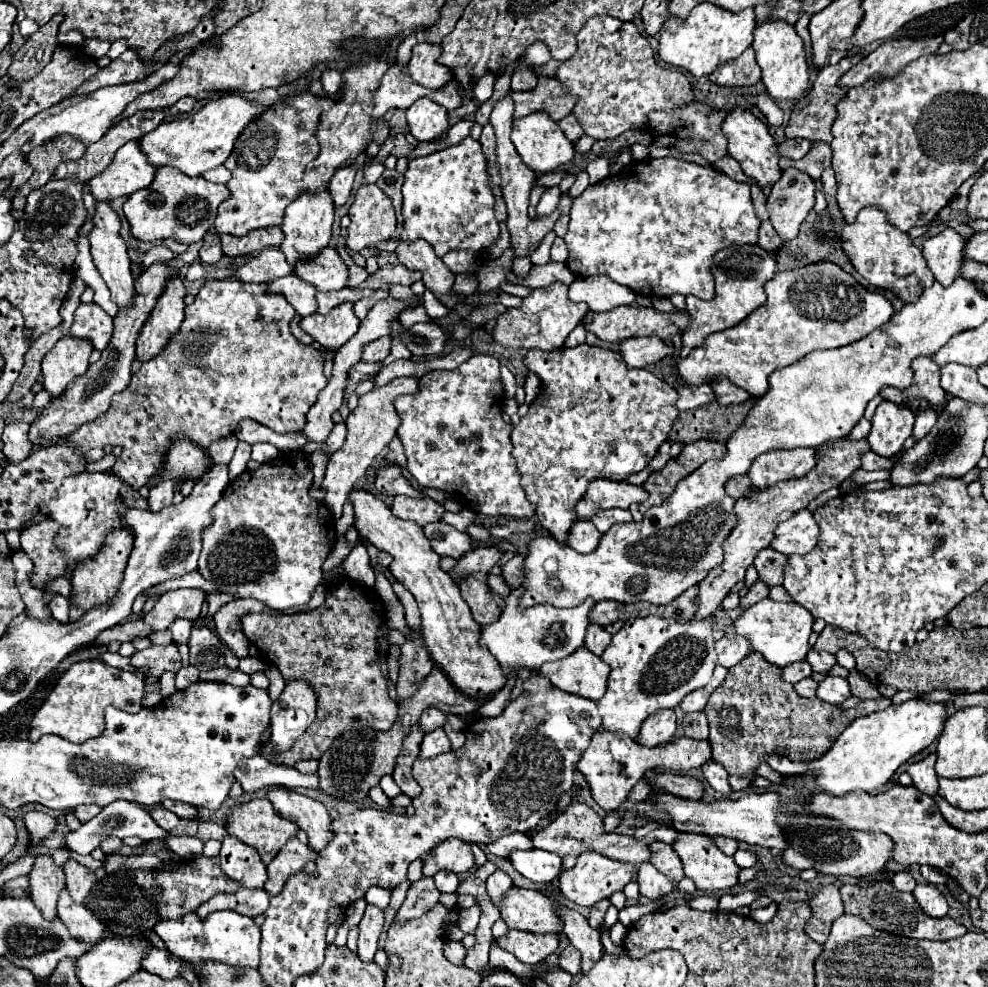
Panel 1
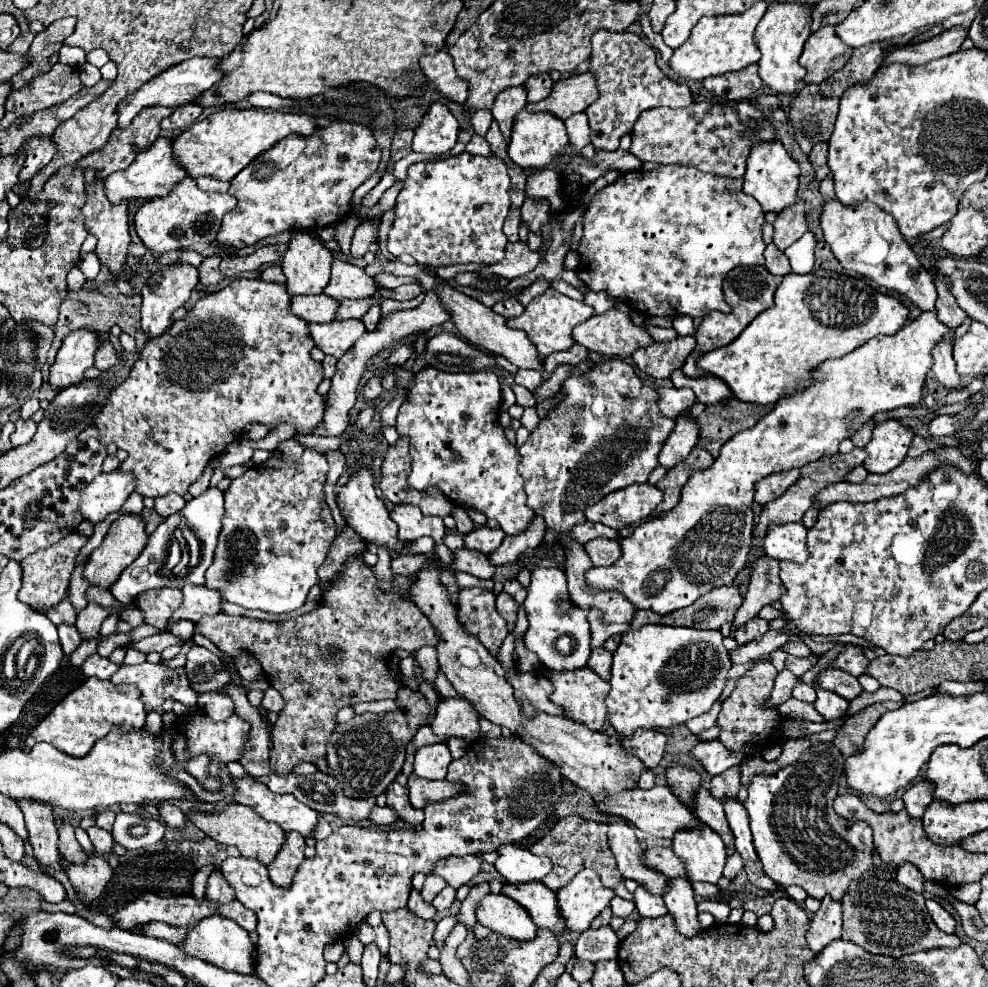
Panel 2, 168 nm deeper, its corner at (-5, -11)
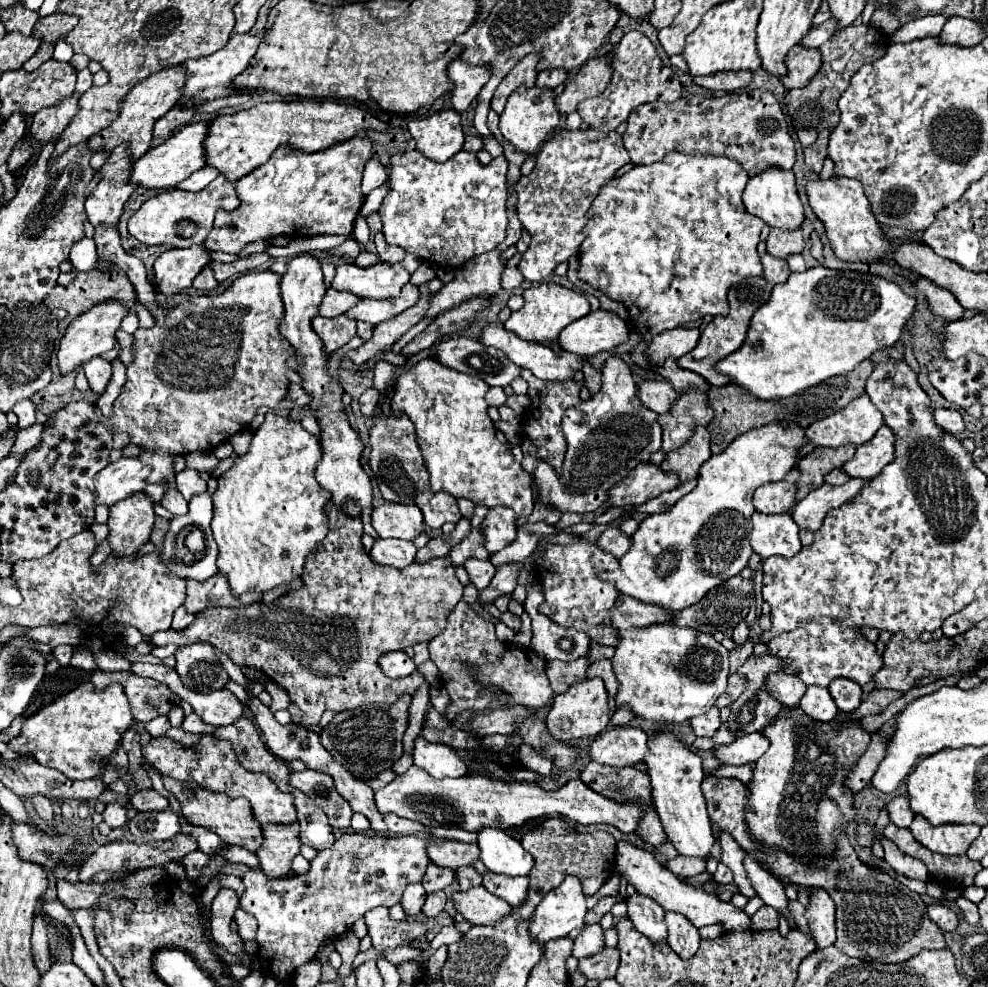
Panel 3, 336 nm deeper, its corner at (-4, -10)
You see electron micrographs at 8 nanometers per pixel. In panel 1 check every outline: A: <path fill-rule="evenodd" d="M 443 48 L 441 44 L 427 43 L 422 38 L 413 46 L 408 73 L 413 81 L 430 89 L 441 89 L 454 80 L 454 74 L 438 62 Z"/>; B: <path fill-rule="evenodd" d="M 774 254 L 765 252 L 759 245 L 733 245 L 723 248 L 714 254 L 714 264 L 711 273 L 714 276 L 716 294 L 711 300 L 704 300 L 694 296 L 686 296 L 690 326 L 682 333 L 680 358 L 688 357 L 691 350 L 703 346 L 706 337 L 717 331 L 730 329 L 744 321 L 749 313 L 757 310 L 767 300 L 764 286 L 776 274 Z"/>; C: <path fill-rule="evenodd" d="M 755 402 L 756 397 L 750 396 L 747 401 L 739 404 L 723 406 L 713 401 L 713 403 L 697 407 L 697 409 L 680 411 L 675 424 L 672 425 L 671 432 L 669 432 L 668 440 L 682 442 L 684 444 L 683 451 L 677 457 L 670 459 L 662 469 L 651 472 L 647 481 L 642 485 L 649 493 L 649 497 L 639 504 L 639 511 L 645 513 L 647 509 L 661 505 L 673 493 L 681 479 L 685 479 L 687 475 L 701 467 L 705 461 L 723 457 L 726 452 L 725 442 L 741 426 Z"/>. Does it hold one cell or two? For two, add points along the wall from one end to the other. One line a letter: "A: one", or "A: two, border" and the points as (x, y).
A: one
B: one
C: two, border (684, 444), (700, 439), (717, 440), (724, 444)

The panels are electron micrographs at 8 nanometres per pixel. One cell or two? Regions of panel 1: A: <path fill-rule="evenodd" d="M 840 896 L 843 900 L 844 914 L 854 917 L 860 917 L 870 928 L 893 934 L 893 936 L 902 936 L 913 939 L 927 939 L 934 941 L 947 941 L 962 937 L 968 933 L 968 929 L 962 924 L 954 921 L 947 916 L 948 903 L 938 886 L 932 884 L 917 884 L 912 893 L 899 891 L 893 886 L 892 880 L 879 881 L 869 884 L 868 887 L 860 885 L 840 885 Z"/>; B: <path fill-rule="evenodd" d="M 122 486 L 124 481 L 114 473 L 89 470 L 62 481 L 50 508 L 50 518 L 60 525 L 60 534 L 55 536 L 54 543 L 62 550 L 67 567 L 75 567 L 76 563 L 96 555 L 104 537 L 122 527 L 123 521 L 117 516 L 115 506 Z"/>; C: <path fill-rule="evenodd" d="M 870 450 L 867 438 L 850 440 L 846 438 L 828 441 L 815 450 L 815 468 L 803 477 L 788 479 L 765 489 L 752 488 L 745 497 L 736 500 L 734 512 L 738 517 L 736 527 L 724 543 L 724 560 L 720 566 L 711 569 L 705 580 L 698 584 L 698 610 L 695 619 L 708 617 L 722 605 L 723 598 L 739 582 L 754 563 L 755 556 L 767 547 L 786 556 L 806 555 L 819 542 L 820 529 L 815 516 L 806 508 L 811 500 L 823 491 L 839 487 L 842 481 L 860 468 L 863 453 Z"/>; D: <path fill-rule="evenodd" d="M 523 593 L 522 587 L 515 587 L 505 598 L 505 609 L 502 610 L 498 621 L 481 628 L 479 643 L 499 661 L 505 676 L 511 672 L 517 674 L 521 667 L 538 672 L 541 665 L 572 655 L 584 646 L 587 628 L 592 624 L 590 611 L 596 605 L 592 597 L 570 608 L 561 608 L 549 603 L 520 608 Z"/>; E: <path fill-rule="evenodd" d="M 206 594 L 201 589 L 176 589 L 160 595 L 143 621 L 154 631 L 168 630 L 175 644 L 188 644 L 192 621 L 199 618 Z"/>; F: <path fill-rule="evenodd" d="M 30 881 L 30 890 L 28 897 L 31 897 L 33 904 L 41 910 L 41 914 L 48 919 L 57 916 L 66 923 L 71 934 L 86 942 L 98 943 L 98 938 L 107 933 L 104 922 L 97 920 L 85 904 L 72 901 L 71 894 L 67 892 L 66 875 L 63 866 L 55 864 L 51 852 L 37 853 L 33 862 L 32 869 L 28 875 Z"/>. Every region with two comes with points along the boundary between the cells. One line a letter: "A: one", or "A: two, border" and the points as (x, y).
A: two, border (912, 893), (921, 909), (928, 916), (946, 916)
B: one
C: two, border (805, 508), (800, 508), (793, 512), (776, 525), (773, 530), (770, 546)
D: one
E: two, border (191, 622), (187, 618), (178, 617), (168, 626), (168, 629)
F: two, border (65, 888), (58, 894), (56, 901), (56, 913), (58, 915)

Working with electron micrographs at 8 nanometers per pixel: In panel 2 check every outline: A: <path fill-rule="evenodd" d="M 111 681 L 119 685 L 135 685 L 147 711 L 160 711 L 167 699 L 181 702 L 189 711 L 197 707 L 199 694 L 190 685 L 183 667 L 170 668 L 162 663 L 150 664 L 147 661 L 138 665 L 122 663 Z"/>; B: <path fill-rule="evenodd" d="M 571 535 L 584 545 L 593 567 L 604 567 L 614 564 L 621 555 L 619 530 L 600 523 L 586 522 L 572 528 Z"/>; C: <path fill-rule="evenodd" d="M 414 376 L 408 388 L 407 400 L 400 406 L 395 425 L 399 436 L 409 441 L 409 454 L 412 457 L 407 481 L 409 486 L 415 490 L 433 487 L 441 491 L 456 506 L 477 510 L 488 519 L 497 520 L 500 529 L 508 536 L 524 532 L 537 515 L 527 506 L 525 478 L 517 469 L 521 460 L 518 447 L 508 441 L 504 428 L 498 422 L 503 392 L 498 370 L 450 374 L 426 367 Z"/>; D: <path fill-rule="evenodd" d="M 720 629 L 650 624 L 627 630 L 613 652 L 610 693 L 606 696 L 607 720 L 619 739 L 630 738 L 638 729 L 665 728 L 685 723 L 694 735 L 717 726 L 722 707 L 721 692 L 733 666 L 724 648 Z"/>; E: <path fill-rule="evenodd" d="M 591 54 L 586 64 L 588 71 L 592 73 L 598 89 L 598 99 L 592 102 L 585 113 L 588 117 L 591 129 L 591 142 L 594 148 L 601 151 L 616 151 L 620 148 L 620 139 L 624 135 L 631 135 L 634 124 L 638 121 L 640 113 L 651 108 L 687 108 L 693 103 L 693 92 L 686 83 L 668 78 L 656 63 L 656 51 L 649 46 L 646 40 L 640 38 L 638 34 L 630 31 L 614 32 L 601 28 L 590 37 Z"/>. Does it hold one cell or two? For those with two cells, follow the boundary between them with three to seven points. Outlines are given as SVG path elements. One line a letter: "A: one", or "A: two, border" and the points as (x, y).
A: one
B: two, border (618, 541), (616, 539), (596, 537), (583, 544)
C: one
D: two, border (719, 699), (705, 712), (684, 722)
E: one

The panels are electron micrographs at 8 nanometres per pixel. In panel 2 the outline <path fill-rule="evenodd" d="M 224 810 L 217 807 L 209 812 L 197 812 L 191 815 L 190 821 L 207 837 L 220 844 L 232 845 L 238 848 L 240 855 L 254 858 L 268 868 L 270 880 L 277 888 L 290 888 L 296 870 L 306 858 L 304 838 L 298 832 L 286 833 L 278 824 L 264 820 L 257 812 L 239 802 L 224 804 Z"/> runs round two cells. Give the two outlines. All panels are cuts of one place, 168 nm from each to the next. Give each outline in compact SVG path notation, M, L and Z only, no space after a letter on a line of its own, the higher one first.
M239 802L227 803L222 807L224 810L219 810L221 807L217 807L206 813L198 811L191 815L189 822L194 823L199 830L205 832L207 837L213 838L220 844L236 846L241 856L254 858L268 867L286 841L287 833L285 830L282 830L278 824L264 820L252 808Z
M287 833L286 841L280 852L267 867L270 880L277 888L290 888L296 870L306 858L304 848L306 845L301 834Z

